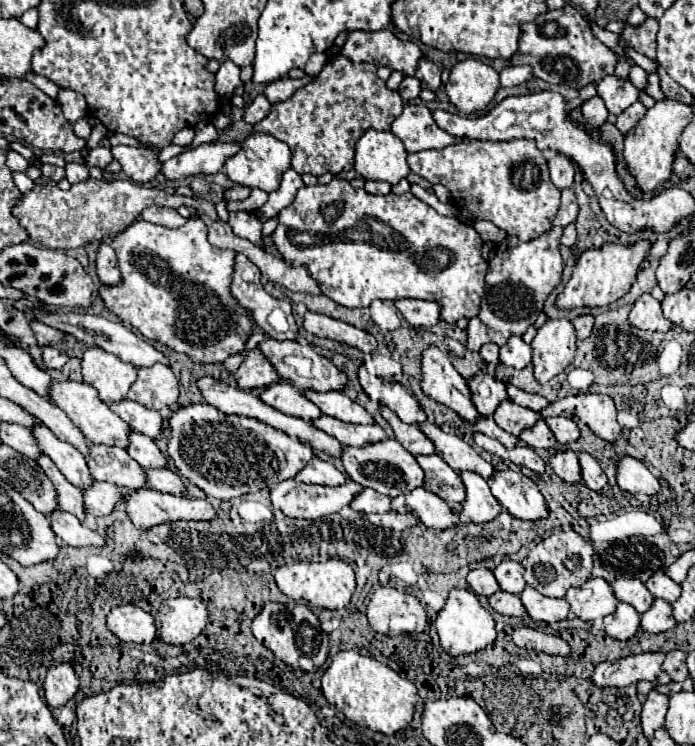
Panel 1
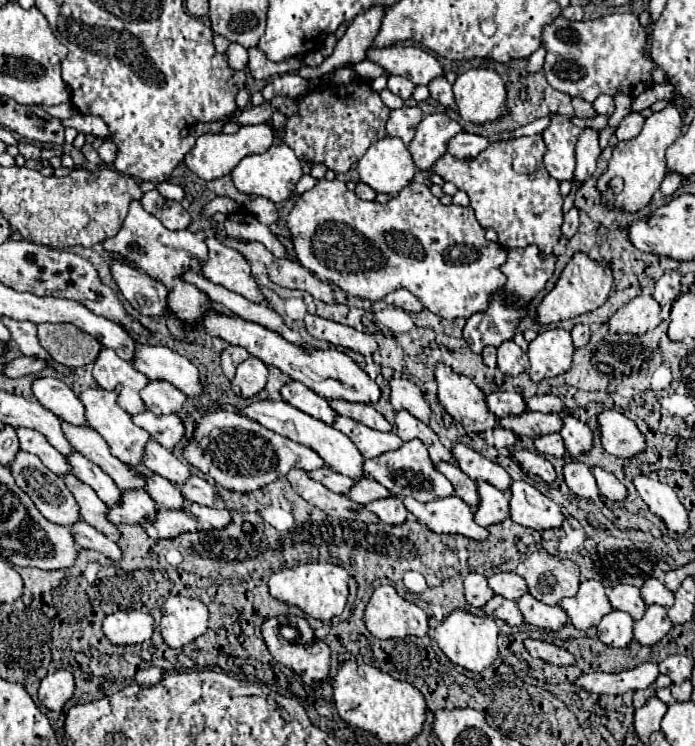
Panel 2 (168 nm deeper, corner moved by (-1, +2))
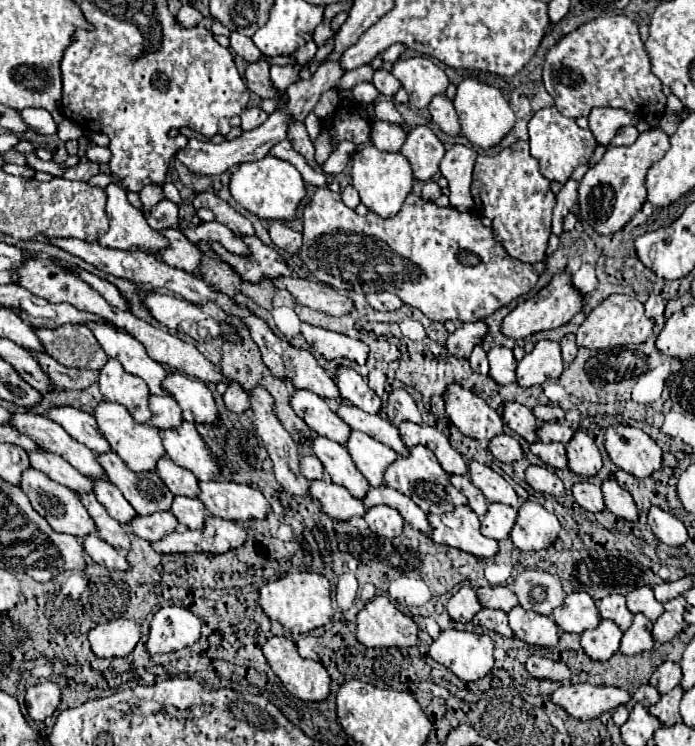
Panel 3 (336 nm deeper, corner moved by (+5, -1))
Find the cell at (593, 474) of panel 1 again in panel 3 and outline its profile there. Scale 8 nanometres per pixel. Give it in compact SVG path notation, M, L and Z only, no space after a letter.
M604 481L602 483L602 493L604 493L604 501L606 501L606 509L610 509L616 517L622 517L630 523L638 521L638 507L632 499L632 495L622 489L616 481Z

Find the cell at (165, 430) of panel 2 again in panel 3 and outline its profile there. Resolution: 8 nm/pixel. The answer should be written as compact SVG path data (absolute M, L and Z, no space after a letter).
M182 421L178 429L160 431L166 455L180 467L190 469L198 481L216 481L220 477L220 467L206 447L204 439L196 427L188 421Z

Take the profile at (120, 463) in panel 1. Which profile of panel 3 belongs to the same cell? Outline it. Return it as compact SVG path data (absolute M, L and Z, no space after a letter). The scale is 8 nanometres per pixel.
M174 497L170 513L174 513L176 519L188 529L202 529L208 517L206 507L200 499L186 499L186 497Z

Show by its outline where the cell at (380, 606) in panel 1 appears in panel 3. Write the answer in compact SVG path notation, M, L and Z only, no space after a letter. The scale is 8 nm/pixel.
M378 595L358 613L356 639L364 647L414 647L418 643L416 623L398 611L388 597Z

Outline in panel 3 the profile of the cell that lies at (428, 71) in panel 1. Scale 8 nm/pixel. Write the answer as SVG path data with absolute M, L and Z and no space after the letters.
M436 95L430 103L430 115L432 121L446 133L446 135L458 135L460 133L460 123L458 123L458 115L454 111L452 101L446 99L446 95Z

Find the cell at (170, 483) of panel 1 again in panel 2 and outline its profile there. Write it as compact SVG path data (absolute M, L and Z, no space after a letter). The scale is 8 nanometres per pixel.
M190 476L184 484L178 486L178 490L182 492L182 496L190 502L196 504L204 504L204 506L214 506L216 504L216 494L214 494L214 486L198 476Z

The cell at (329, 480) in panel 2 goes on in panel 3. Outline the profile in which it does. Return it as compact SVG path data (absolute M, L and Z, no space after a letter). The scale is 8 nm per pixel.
M330 479L312 481L308 493L314 501L320 503L322 513L326 513L334 521L348 521L352 517L362 517L366 513L362 501L354 499L344 487L338 487Z

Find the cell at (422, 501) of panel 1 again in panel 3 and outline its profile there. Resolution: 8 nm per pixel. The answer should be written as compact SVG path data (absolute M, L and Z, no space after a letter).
M458 507L446 515L428 515L428 519L434 543L462 549L476 557L494 557L498 553L498 541L480 533L478 515L470 507Z

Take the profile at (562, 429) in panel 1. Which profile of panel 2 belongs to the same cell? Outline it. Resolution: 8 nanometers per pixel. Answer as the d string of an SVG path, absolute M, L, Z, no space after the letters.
M566 416L562 418L564 426L560 430L566 450L572 456L580 456L582 452L588 452L592 448L592 432L586 424L582 424L580 420L576 420L574 416Z

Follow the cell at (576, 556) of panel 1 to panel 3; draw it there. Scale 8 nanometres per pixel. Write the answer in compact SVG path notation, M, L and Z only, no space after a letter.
M526 569L520 573L512 587L520 601L520 607L540 615L552 615L552 611L560 607L566 597L556 575L536 569Z

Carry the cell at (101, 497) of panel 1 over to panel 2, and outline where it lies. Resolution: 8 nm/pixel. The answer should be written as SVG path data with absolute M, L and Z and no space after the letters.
M122 490L120 502L108 506L108 520L114 524L142 524L144 518L154 516L156 502L144 490Z

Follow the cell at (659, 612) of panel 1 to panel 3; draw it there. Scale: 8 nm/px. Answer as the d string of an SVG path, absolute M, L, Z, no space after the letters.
M634 615L630 629L622 635L618 651L622 655L636 655L636 653L650 651L654 645L654 639L650 635L650 627L652 627L650 619L646 619L644 615Z

